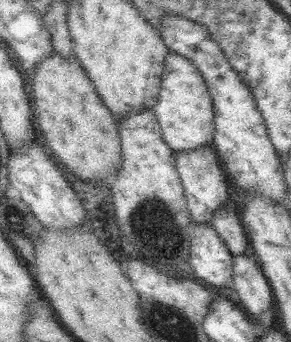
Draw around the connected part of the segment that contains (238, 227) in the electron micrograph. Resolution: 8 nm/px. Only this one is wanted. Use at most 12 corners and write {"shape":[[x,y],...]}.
{"shape":[[230,203],[212,223],[235,256],[253,253],[242,216]]}

